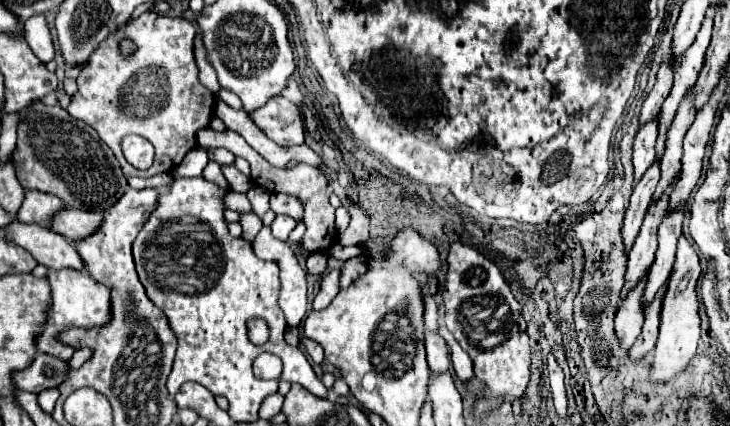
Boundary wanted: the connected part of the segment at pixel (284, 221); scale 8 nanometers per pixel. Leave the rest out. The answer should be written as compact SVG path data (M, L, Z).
M277 215L275 221L271 223L271 233L273 233L273 237L277 237L279 241L287 241L287 237L289 237L289 233L293 231L295 225L297 225L297 221L295 221L293 217L289 217L289 215Z

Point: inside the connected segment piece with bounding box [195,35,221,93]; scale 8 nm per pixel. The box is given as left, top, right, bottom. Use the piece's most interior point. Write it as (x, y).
(206, 76)

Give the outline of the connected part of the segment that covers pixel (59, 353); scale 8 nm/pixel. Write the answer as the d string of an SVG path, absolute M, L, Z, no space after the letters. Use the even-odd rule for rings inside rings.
M75 269L49 271L47 281L49 281L49 287L51 287L51 305L49 305L49 311L47 311L47 319L43 323L43 331L41 331L41 335L37 335L35 345L37 345L37 351L49 353L49 355L53 355L61 361L67 361L75 351L71 347L57 343L53 337L61 329L69 329L73 325L77 325L77 327L105 325L105 321L109 321L109 289L103 283L89 277L87 273L75 271Z

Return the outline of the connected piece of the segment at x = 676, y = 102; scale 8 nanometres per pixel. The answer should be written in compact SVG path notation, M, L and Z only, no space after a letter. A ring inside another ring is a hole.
M711 15L705 17L703 25L701 25L701 31L697 33L697 39L695 43L685 51L679 67L675 69L675 81L673 81L673 87L671 87L671 93L669 97L665 99L665 105L661 107L659 111L659 137L657 137L657 143L655 143L655 161L661 161L663 153L665 153L665 143L667 143L667 131L673 123L673 117L681 105L681 101L687 97L687 93L691 91L691 87L695 85L697 77L699 77L699 71L703 67L703 59L705 59L705 51L709 47L709 41L711 41L711 27L713 27L713 19Z

